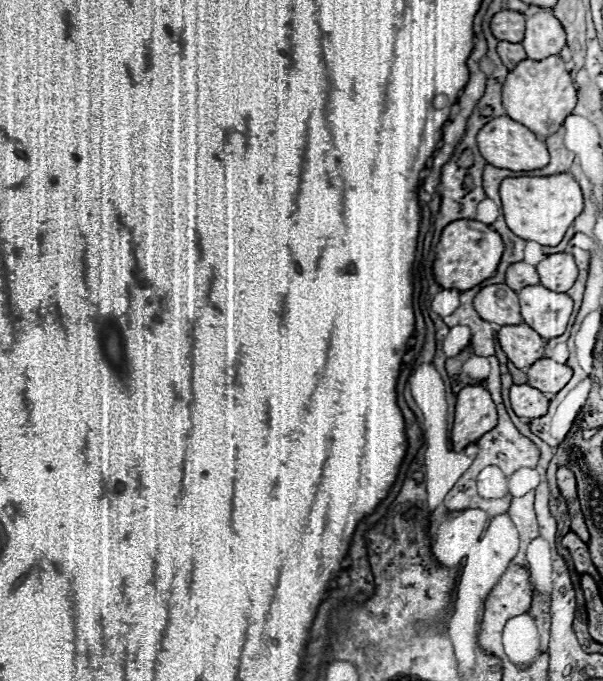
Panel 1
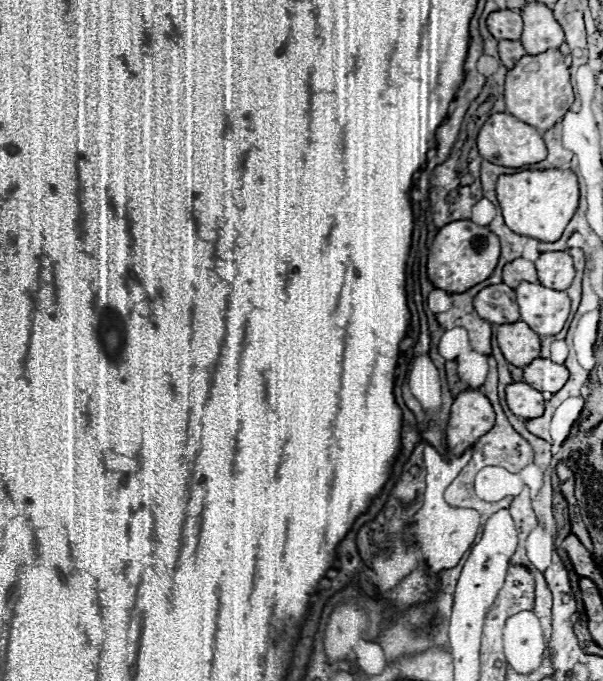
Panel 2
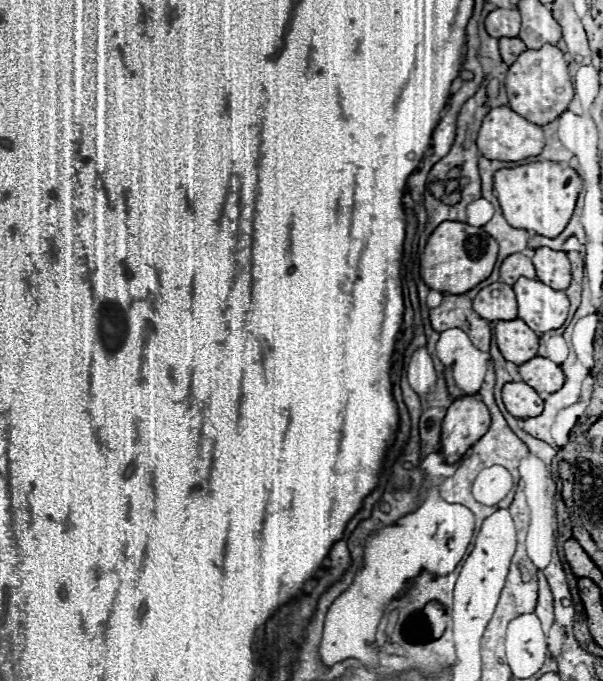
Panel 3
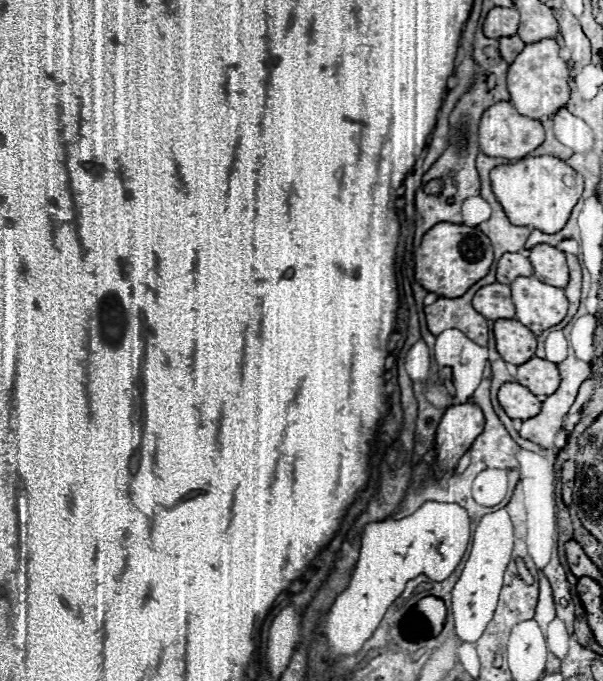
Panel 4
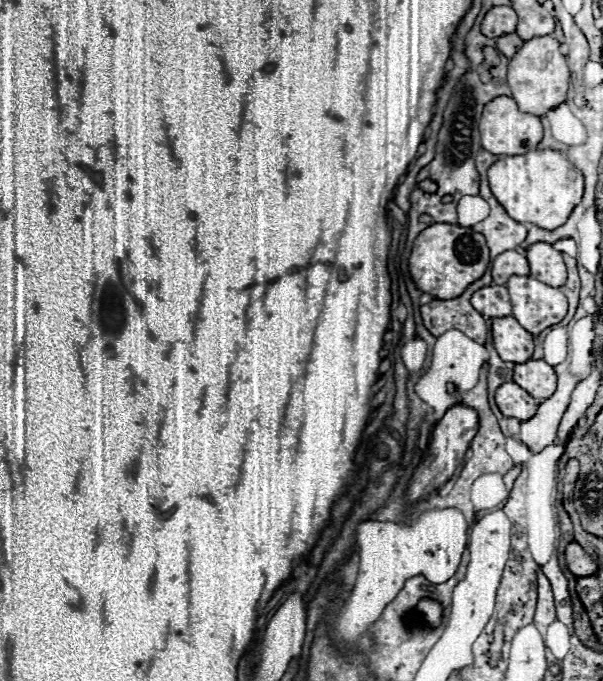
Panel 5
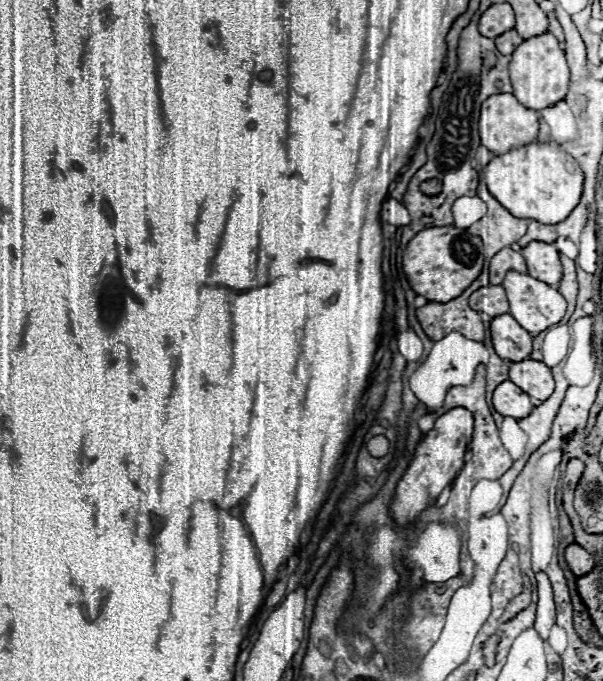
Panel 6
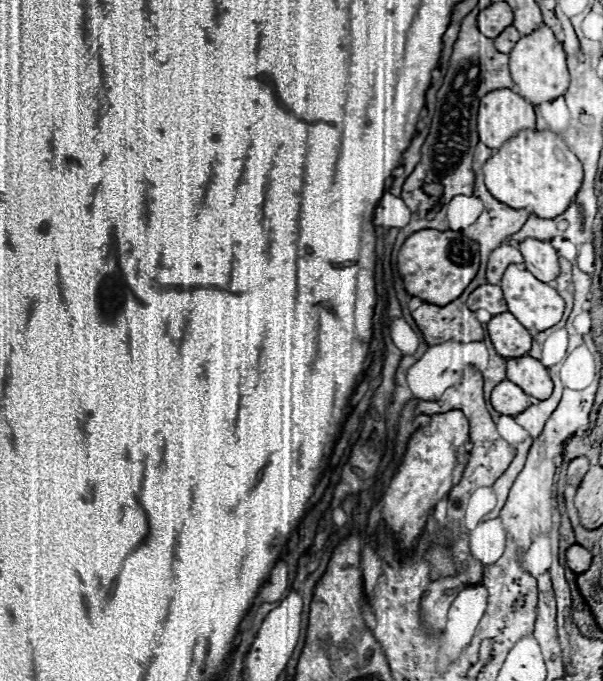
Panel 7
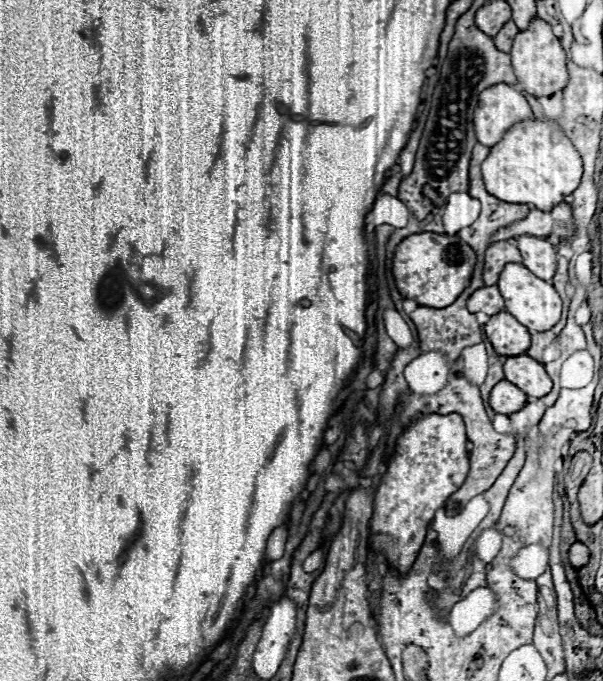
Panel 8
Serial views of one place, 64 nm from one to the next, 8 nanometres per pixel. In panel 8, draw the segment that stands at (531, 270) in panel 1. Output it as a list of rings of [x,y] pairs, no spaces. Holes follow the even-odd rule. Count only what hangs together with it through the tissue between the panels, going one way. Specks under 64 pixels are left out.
[[[494,242],[486,250],[486,262],[484,262],[484,284],[496,284],[500,272],[504,270],[504,264],[508,262],[522,262],[522,256],[514,242]]]

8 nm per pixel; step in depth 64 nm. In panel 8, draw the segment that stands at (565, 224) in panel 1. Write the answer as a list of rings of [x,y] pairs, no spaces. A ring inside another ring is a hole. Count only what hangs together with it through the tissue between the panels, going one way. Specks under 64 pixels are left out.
[[[532,118],[512,126],[500,144],[490,148],[490,154],[482,164],[482,174],[486,190],[498,200],[528,204],[530,208],[550,212],[578,188],[582,178],[582,160],[558,124],[552,124],[550,120],[538,122]]]

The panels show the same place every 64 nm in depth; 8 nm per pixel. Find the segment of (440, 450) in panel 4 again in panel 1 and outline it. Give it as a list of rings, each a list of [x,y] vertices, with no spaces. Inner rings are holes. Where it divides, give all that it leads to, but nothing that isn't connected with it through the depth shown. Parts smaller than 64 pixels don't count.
[[[470,384],[458,392],[456,414],[452,424],[452,448],[464,450],[470,442],[496,428],[496,404],[484,384]]]

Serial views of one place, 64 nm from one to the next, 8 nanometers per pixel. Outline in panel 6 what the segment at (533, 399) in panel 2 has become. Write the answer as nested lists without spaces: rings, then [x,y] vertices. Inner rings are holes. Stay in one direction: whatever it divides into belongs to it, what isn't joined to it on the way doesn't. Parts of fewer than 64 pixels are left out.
[[[510,380],[502,382],[496,390],[494,390],[494,396],[492,396],[492,402],[494,402],[494,408],[502,414],[502,416],[512,416],[516,420],[528,416],[534,408],[534,402],[532,398],[522,392],[516,384],[512,384]]]

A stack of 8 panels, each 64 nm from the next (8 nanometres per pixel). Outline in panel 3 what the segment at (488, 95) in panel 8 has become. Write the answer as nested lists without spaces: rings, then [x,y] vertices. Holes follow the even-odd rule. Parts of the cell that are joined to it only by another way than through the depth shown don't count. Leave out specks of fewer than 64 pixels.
[[[502,106],[502,108],[490,110],[490,114],[484,118],[476,144],[478,144],[478,150],[482,152],[482,156],[488,160],[522,162],[522,160],[542,154],[544,134],[542,134],[540,126],[524,120],[522,116],[516,116],[516,112],[512,112],[508,106]]]

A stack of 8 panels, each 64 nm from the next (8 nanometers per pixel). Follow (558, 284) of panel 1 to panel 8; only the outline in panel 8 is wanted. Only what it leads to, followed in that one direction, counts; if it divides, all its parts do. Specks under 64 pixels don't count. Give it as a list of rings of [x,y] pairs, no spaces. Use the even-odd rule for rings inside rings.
[[[520,236],[516,238],[516,242],[524,258],[524,266],[532,274],[550,282],[556,274],[556,260],[558,260],[556,248],[546,238],[536,238],[536,236]]]

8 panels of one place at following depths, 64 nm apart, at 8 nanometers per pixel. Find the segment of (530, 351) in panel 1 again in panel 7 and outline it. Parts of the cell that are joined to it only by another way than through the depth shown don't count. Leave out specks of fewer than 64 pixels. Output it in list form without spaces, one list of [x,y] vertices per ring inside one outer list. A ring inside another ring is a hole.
[[[502,312],[494,316],[488,322],[488,334],[496,352],[502,358],[526,356],[530,352],[532,336],[510,312]]]

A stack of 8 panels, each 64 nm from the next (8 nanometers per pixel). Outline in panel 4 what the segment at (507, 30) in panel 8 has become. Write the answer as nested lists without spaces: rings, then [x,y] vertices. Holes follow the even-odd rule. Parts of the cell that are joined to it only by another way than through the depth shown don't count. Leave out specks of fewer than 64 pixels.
[[[510,36],[510,38],[500,38],[500,54],[502,58],[512,64],[512,60],[524,50],[524,42],[518,36]]]

